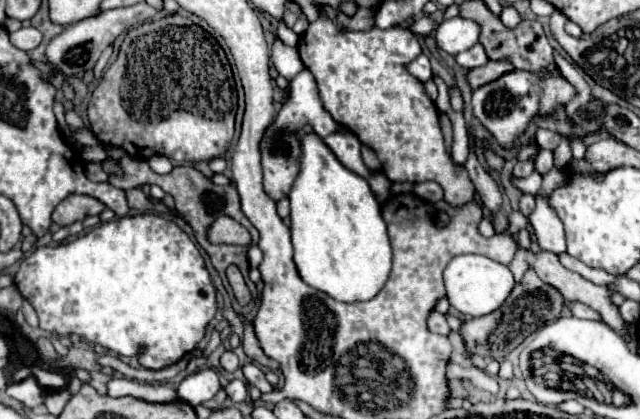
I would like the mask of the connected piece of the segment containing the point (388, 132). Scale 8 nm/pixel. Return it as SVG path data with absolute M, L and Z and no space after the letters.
M320 17L300 35L298 51L302 63L316 79L324 107L336 123L352 131L378 155L382 173L392 183L436 181L442 185L446 203L452 207L474 199L476 189L468 171L456 165L446 151L434 101L424 93L424 85L406 69L422 53L414 33L402 27L340 33L332 21Z

